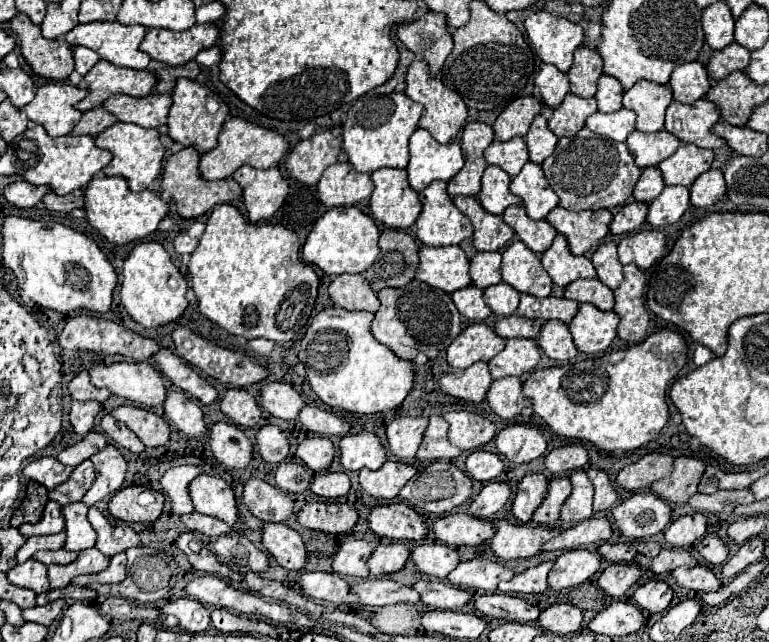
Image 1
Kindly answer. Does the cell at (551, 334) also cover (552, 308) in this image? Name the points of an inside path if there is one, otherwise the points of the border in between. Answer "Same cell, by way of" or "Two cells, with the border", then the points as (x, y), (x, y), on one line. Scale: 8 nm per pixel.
Two cells, with the border (545, 322), (552, 319), (558, 319), (558, 321), (562, 321), (562, 323), (568, 324)

